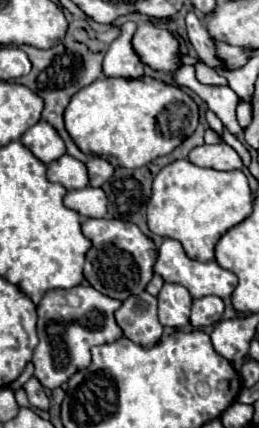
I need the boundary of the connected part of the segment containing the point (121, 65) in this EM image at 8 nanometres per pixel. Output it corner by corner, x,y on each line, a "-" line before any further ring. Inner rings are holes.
134,21
122,25
122,35
108,47
102,63
102,71
106,77
126,77
138,79
144,75
144,65
134,57
134,49
130,49
130,37
136,29

